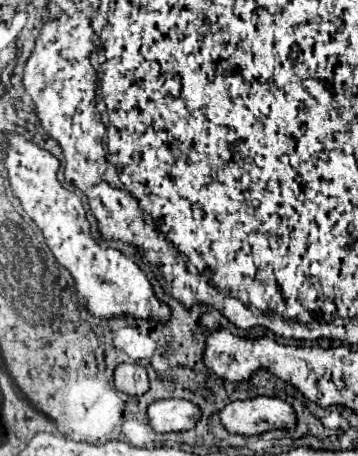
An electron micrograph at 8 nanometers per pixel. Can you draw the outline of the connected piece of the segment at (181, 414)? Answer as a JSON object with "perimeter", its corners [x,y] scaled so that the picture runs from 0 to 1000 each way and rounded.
{"perimeter":[[[453,875],[413,888],[413,923],[436,950],[525,945],[564,914],[553,888],[520,875]]]}

